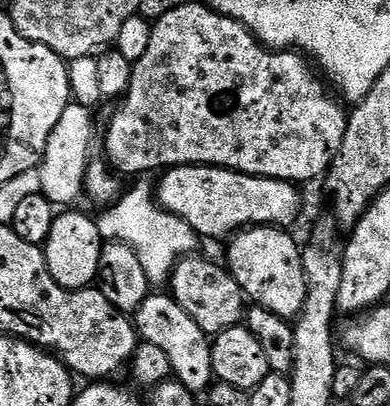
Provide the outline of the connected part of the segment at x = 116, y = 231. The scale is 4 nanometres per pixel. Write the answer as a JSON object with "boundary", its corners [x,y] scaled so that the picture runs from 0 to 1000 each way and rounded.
{"boundary":[[[359,453],[315,475],[290,507],[264,515],[246,554],[256,569],[259,594],[295,596],[333,606],[344,626],[354,626],[354,645],[364,645],[364,665],[374,665],[382,702],[400,704],[433,687],[444,660],[477,631],[505,618],[508,584],[485,552],[467,547],[446,527],[410,510],[392,466]]]}

